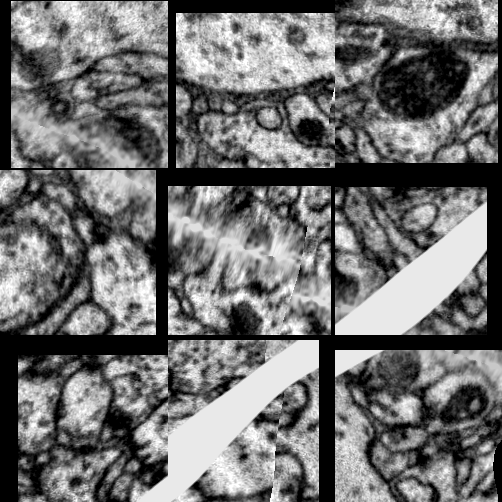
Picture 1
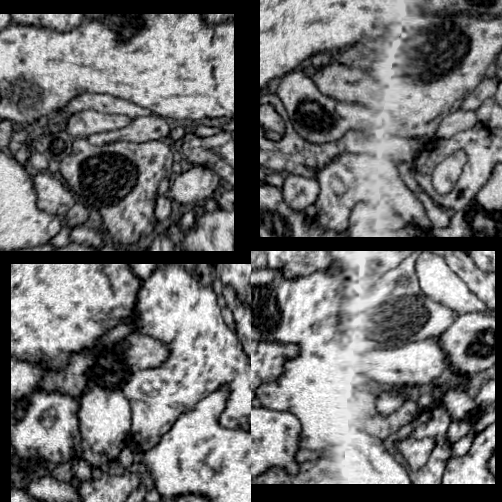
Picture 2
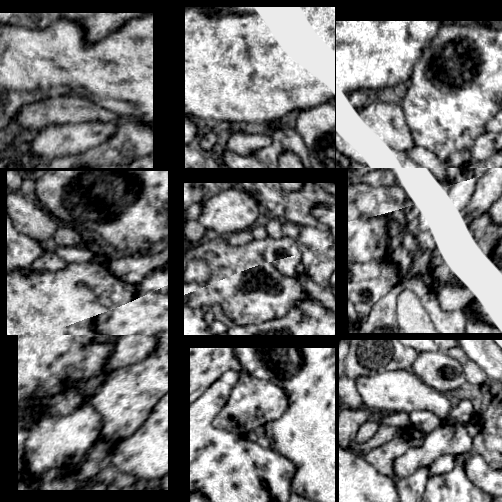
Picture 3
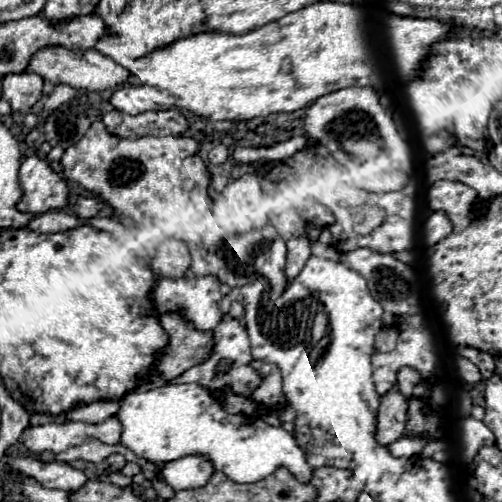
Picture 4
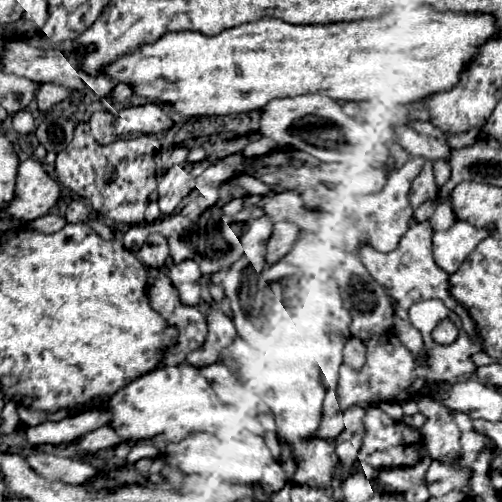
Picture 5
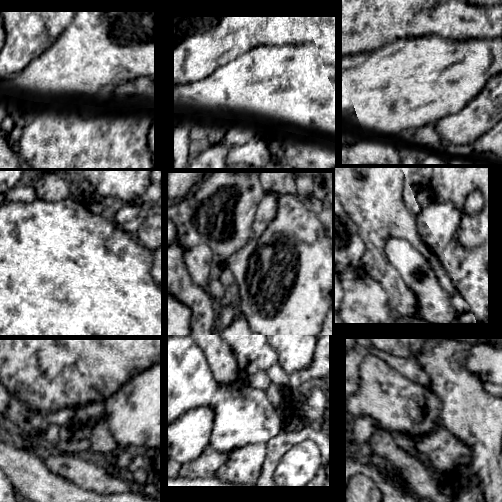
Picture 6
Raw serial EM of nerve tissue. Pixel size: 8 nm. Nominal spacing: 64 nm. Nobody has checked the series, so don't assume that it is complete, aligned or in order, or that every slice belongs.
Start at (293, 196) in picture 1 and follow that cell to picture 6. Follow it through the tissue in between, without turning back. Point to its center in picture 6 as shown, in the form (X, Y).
(265, 212)

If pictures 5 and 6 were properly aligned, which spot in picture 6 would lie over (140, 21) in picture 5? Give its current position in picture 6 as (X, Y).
(104, 57)

